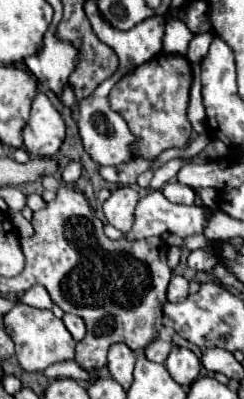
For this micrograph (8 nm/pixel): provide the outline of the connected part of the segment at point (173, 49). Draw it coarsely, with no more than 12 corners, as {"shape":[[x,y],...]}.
{"shape":[[179,23],[165,25],[163,51],[187,55],[195,35]]}

